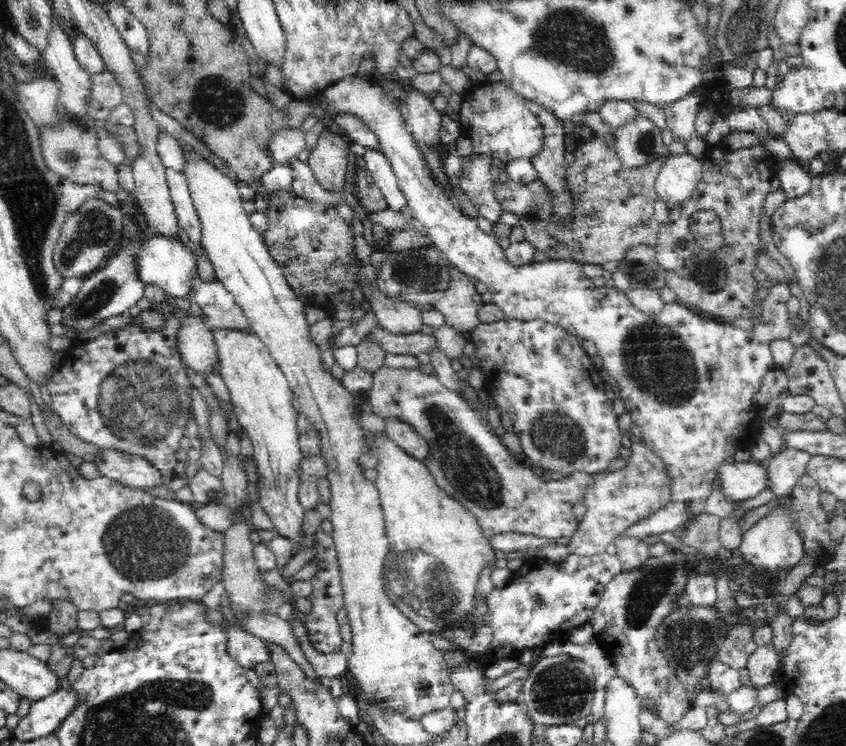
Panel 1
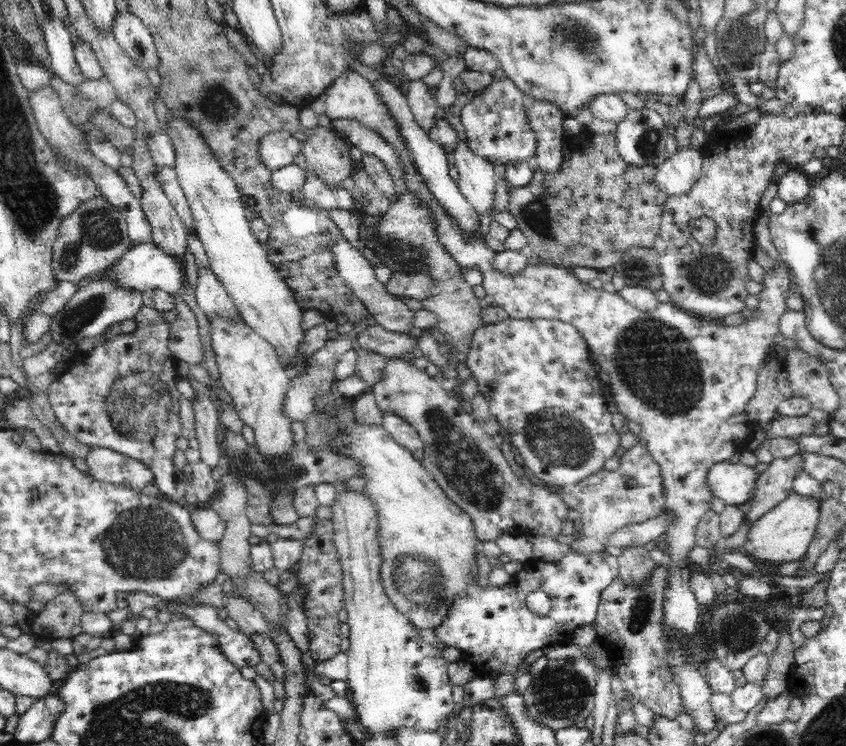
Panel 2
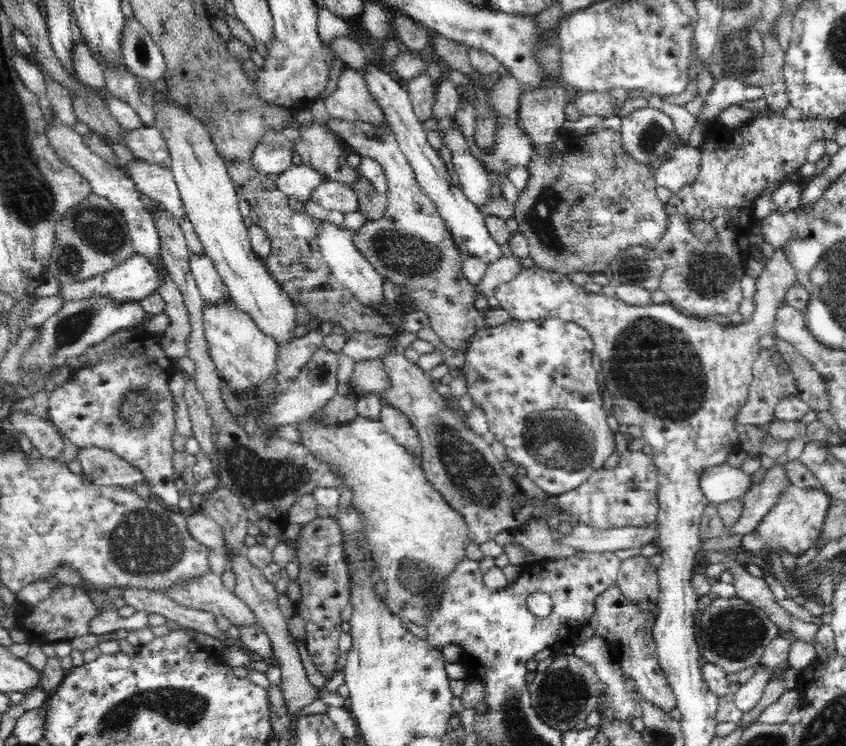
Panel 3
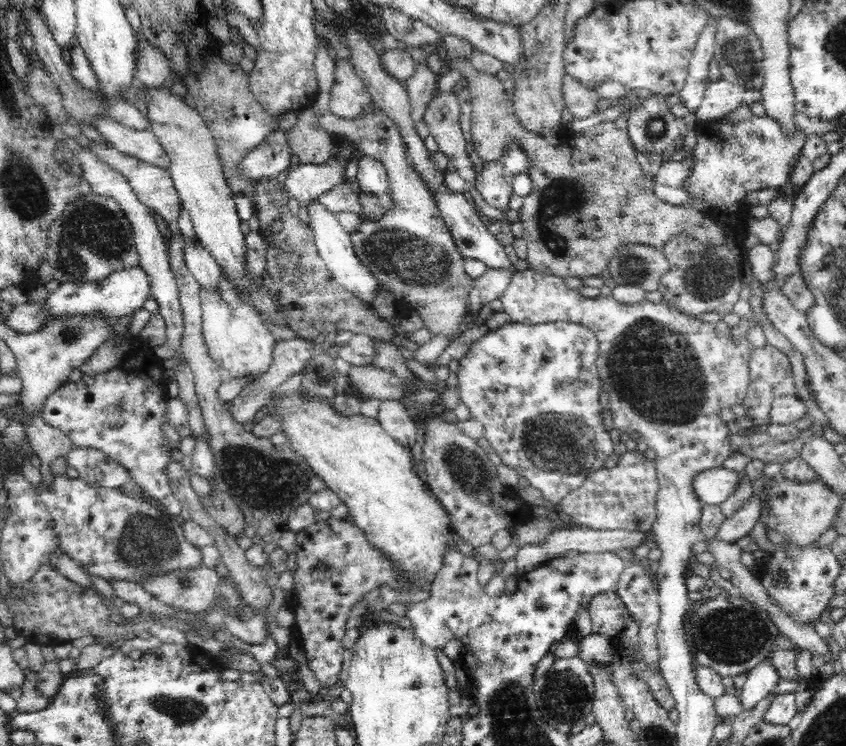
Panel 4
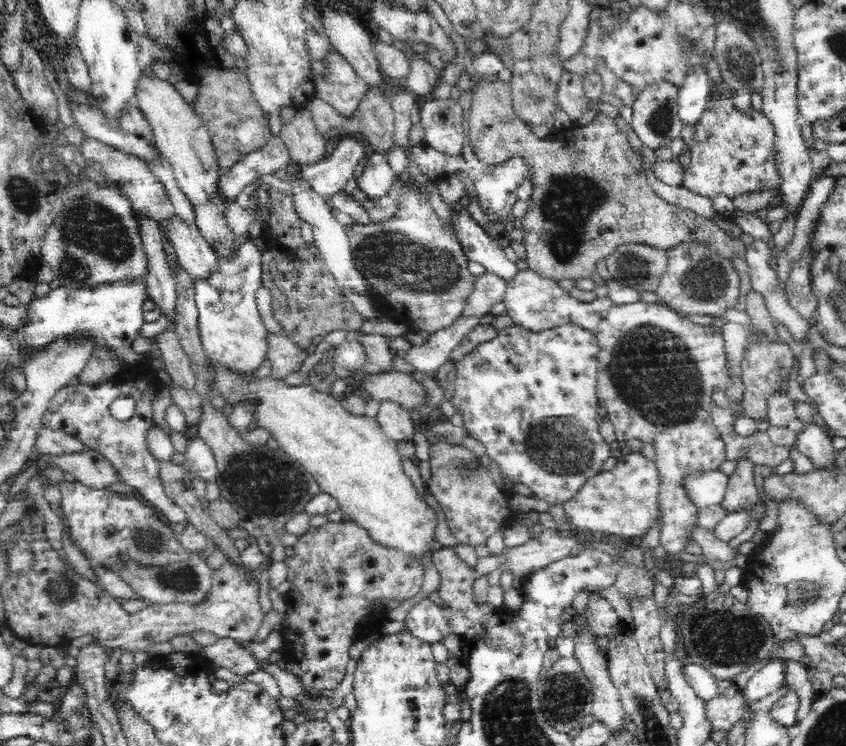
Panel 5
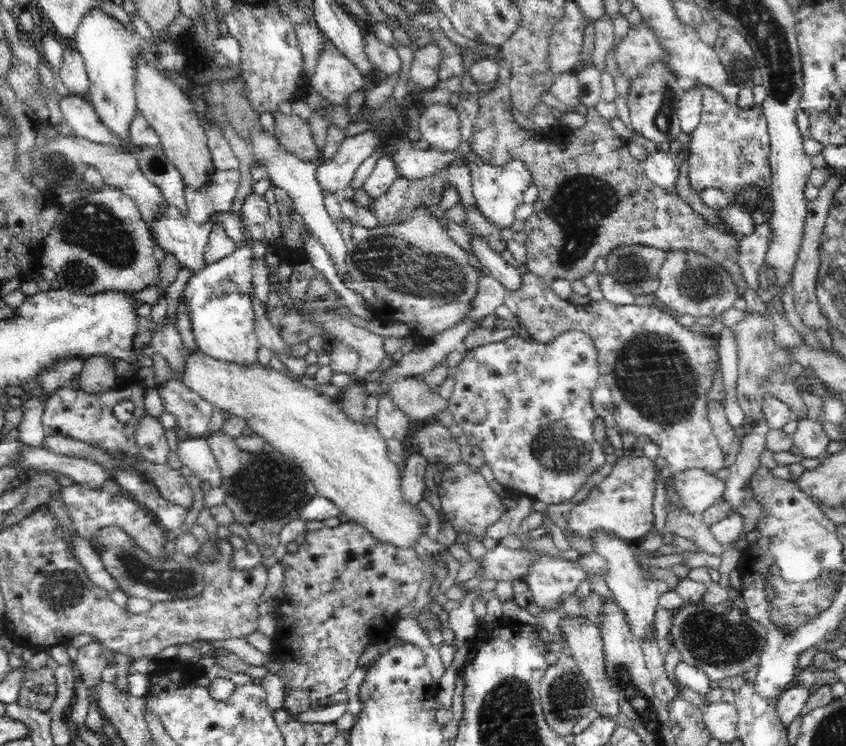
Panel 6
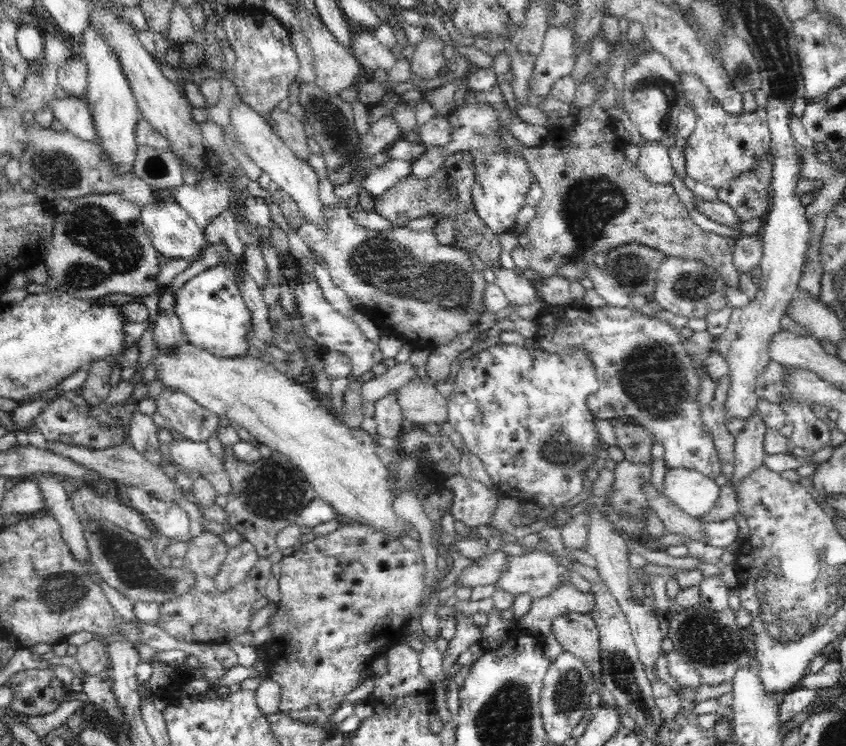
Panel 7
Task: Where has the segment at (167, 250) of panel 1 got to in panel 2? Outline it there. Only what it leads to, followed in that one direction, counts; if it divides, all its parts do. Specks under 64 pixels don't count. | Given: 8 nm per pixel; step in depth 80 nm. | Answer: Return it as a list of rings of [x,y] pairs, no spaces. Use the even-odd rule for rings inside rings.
[[[152,240],[144,244],[133,245],[130,252],[126,252],[124,256],[114,266],[106,271],[97,273],[96,276],[84,278],[76,283],[78,289],[87,287],[96,279],[112,279],[112,284],[116,287],[124,287],[126,291],[140,291],[162,289],[164,292],[179,294],[183,292],[184,287],[184,263],[168,253],[162,251],[162,247],[158,247]]]

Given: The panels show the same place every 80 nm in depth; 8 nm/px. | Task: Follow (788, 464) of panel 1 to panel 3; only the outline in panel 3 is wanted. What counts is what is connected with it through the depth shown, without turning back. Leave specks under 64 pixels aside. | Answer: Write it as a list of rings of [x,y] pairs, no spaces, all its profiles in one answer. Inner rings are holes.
[[[778,464],[770,468],[762,482],[752,484],[752,490],[743,496],[743,510],[738,521],[726,534],[740,534],[744,536],[753,533],[758,523],[766,516],[767,512],[776,504],[776,500],[784,493],[788,486],[791,486],[785,464]]]

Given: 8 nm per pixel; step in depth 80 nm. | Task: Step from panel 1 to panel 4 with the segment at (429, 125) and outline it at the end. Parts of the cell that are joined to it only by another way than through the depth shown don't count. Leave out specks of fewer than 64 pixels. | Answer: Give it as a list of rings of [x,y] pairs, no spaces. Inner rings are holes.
[[[416,64],[414,74],[405,80],[414,122],[423,120],[426,106],[438,93],[440,75],[432,73],[426,64]]]

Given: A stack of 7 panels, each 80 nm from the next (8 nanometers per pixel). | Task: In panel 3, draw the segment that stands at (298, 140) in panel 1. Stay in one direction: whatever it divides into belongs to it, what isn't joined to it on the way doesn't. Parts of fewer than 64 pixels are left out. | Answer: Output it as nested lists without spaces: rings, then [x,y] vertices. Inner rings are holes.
[[[269,130],[252,152],[252,167],[260,174],[277,176],[293,165],[294,142],[280,130]]]

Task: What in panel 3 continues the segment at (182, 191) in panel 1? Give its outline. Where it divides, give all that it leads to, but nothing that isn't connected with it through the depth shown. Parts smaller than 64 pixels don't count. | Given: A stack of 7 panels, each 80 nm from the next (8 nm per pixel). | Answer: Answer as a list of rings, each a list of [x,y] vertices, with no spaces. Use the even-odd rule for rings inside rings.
[[[134,158],[129,165],[118,164],[118,168],[122,168],[124,172],[127,169],[128,176],[134,181],[138,192],[146,194],[156,206],[172,212],[176,218],[187,217],[186,207],[170,166],[166,168]]]

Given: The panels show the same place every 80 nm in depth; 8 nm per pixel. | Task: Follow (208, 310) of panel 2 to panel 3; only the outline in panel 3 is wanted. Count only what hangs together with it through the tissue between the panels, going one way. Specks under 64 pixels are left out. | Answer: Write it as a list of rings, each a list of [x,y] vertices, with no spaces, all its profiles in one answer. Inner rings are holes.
[[[191,254],[189,256],[191,273],[197,282],[203,304],[206,301],[221,301],[225,299],[227,286],[223,283],[222,277],[216,272],[212,261],[202,254]]]

